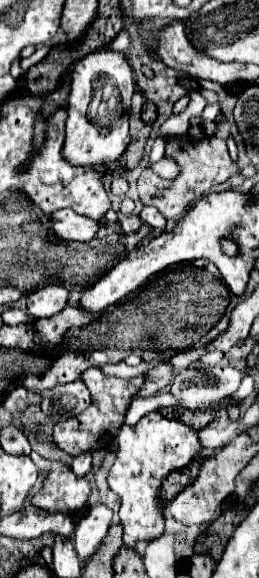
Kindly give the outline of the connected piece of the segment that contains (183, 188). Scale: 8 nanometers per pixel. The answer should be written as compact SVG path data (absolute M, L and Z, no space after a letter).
M181 136L181 138L169 138L167 140L167 156L171 156L171 158L175 158L179 162L181 176L175 182L167 182L167 180L159 178L155 172L151 172L149 168L143 170L143 174L141 174L141 202L157 206L159 212L165 218L173 218L173 220L179 214L185 214L185 206L189 202L195 202L197 198L207 196L217 184L223 184L235 172L239 172L239 168L235 166L235 162L231 160L231 156L227 152L225 140L221 140L217 136L199 140L199 142L191 142L185 136Z

